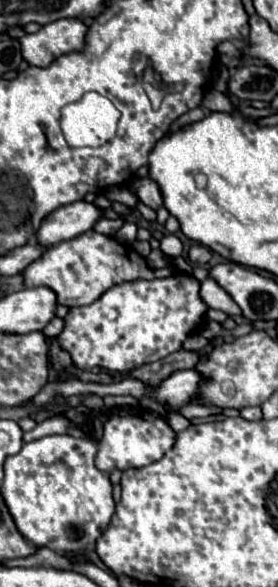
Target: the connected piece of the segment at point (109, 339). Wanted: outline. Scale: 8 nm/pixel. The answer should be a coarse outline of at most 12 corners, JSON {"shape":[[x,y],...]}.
{"shape":[[192,274],[132,280],[70,308],[78,370],[132,372],[208,312]]}

